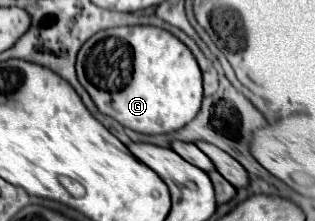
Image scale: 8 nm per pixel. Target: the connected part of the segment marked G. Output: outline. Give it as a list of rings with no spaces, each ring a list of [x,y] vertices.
[[[122,26],[96,32],[78,52],[76,72],[96,108],[140,134],[170,134],[194,120],[204,100],[202,72],[176,36],[156,26]]]

